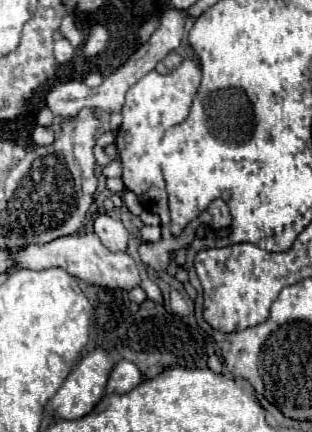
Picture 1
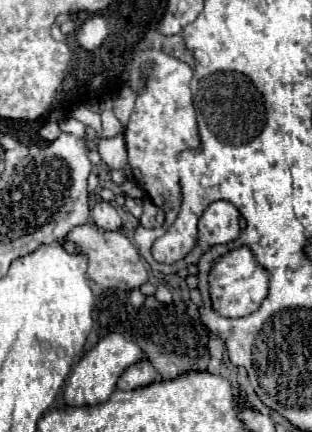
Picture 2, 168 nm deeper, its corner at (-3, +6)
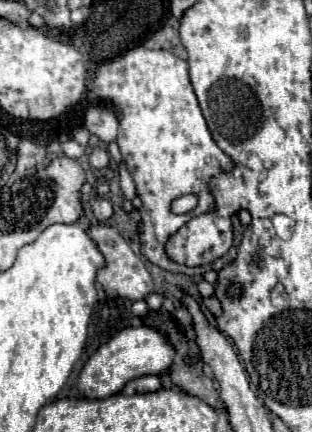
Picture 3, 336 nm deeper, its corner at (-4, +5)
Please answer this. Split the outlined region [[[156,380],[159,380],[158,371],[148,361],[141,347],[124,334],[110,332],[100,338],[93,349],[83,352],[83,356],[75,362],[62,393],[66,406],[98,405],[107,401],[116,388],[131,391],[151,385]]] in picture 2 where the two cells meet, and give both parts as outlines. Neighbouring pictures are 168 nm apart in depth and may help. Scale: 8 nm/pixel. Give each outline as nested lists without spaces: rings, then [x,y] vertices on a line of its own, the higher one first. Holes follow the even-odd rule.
[[[110,332],[100,338],[98,343],[72,366],[72,371],[64,384],[63,395],[66,406],[82,407],[83,405],[98,405],[109,399],[115,391],[117,380],[127,368],[146,358],[144,351],[124,334]]]
[[[147,358],[131,365],[117,380],[116,388],[120,391],[131,391],[151,385],[154,381],[159,380],[158,371],[153,367],[152,362]]]

